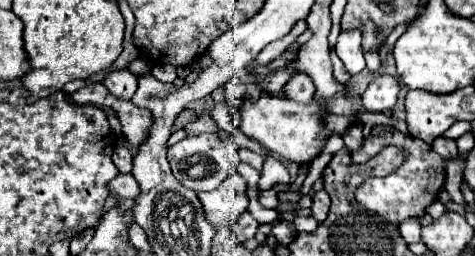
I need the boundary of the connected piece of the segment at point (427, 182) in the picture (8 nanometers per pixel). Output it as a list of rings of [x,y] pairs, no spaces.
[[[380,133],[376,137],[368,137],[362,145],[360,151],[352,153],[352,161],[354,163],[366,163],[370,161],[374,155],[378,155],[386,145],[394,145],[394,147],[400,147],[404,149],[406,157],[402,161],[402,165],[392,171],[390,175],[386,177],[370,177],[362,187],[358,187],[356,191],[356,201],[372,211],[372,213],[378,213],[382,215],[384,219],[388,219],[390,223],[394,225],[400,225],[404,219],[408,217],[420,217],[426,213],[426,207],[436,201],[440,189],[444,187],[444,181],[446,181],[446,159],[442,159],[440,155],[434,153],[434,149],[428,145],[428,143],[422,143],[414,137],[406,137],[402,133]]]

